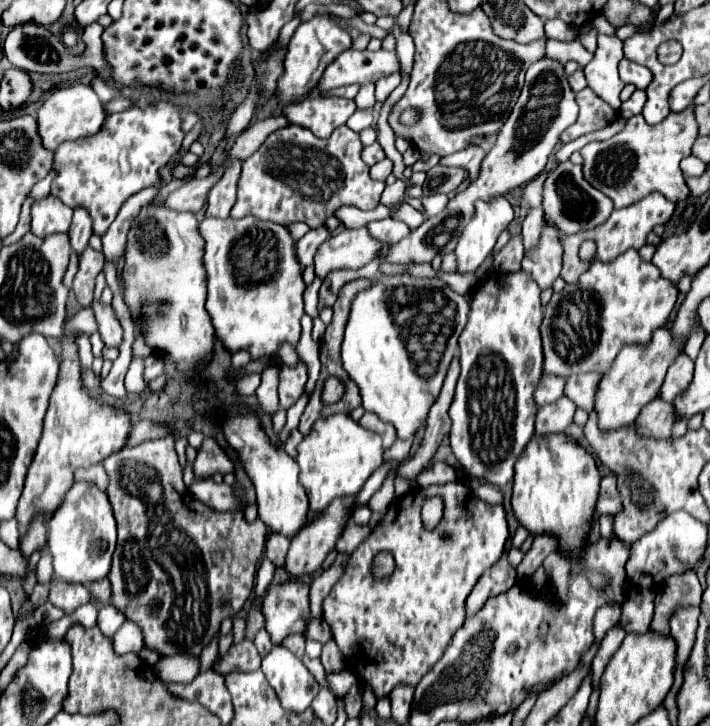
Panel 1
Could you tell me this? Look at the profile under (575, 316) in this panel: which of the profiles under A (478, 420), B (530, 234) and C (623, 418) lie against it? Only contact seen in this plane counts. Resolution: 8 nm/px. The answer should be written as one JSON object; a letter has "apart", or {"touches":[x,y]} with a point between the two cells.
{"A":{"touches":[541,341]},"B":"apart","C":{"touches":[633,344]}}

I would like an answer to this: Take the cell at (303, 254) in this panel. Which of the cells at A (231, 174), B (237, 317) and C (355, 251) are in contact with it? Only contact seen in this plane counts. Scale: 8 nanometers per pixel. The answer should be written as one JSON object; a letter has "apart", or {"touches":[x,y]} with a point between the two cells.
{"A":"apart","B":{"touches":[295,255]},"C":{"touches":[317,249]}}

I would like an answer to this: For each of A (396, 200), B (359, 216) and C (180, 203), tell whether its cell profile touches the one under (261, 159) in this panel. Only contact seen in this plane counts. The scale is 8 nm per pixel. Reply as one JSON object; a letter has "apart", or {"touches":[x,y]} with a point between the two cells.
{"A":{"touches":[381,194]},"B":{"touches":[360,208]},"C":"apart"}

